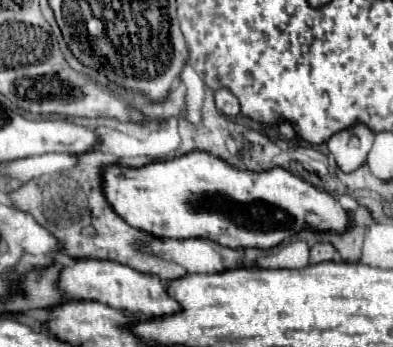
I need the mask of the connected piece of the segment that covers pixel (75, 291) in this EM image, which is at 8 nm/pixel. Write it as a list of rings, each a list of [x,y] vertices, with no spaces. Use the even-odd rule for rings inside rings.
[[[81,258],[71,268],[65,266],[59,274],[57,288],[69,300],[97,300],[111,308],[125,310],[129,314],[137,314],[137,316],[145,316],[145,318],[175,314],[177,310],[181,310],[181,306],[177,306],[177,302],[173,298],[169,298],[165,284],[159,278],[145,276],[129,266],[121,266],[119,262],[109,262],[109,260]]]

